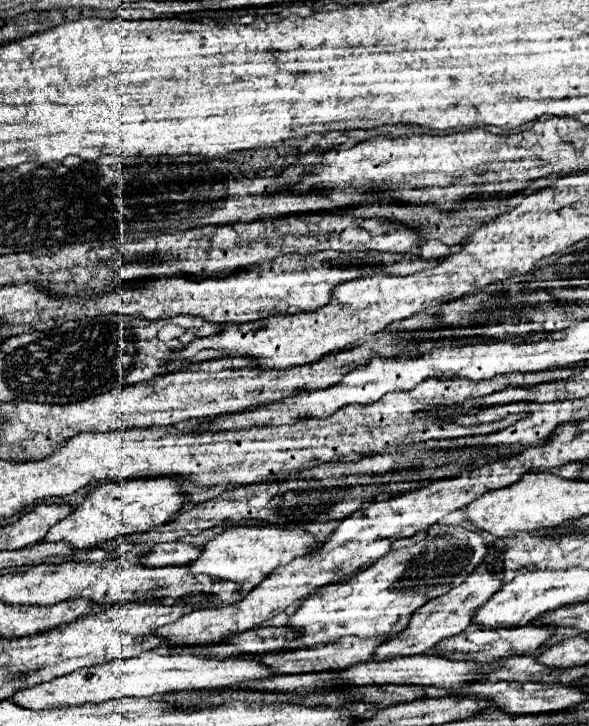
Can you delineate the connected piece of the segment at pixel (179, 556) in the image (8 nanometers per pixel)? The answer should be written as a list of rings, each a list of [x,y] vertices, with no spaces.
[[[167,542],[167,544],[155,544],[151,546],[151,552],[147,552],[141,558],[143,566],[149,568],[161,568],[161,566],[185,566],[199,558],[201,548],[189,546],[183,542]]]

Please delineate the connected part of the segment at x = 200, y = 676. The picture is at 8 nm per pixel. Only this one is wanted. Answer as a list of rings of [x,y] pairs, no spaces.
[[[141,654],[129,660],[113,660],[103,666],[81,668],[67,676],[59,676],[51,682],[37,684],[33,688],[17,690],[11,700],[29,710],[51,710],[79,704],[99,704],[115,698],[149,698],[165,692],[181,692],[181,690],[211,690],[221,686],[243,684],[249,680],[261,680],[265,676],[273,676],[267,666],[259,660],[205,660],[203,656],[177,654],[177,656],[159,656],[159,654]]]

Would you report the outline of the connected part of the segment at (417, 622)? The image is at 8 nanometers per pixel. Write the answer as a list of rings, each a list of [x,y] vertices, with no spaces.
[[[481,564],[477,568],[477,572],[473,572],[473,576],[467,576],[463,584],[459,584],[457,588],[449,590],[445,596],[439,596],[437,600],[429,600],[429,604],[421,606],[409,620],[407,628],[391,638],[387,638],[383,644],[377,646],[373,660],[383,662],[383,660],[391,660],[391,658],[399,658],[399,656],[415,656],[415,654],[427,654],[439,640],[449,638],[461,630],[465,630],[471,624],[471,616],[473,612],[493,596],[493,592],[497,592],[497,588],[501,588],[501,570],[491,572],[489,568],[485,568],[485,564]]]

